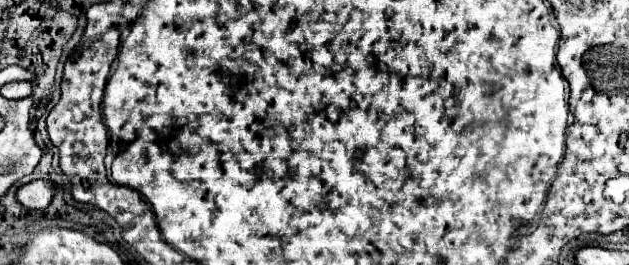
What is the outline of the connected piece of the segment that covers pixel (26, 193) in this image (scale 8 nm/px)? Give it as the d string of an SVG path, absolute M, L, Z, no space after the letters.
M34 180L18 190L18 200L30 210L44 210L54 196L54 182Z

